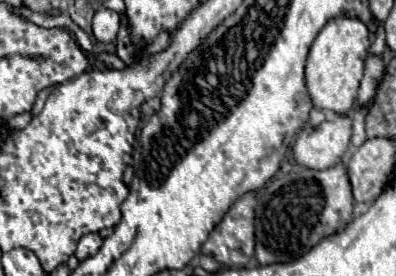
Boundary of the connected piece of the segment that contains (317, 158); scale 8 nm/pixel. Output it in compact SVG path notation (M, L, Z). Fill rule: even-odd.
M347 116L325 120L317 128L307 126L293 146L293 156L305 168L331 168L349 150L351 134L353 128Z

